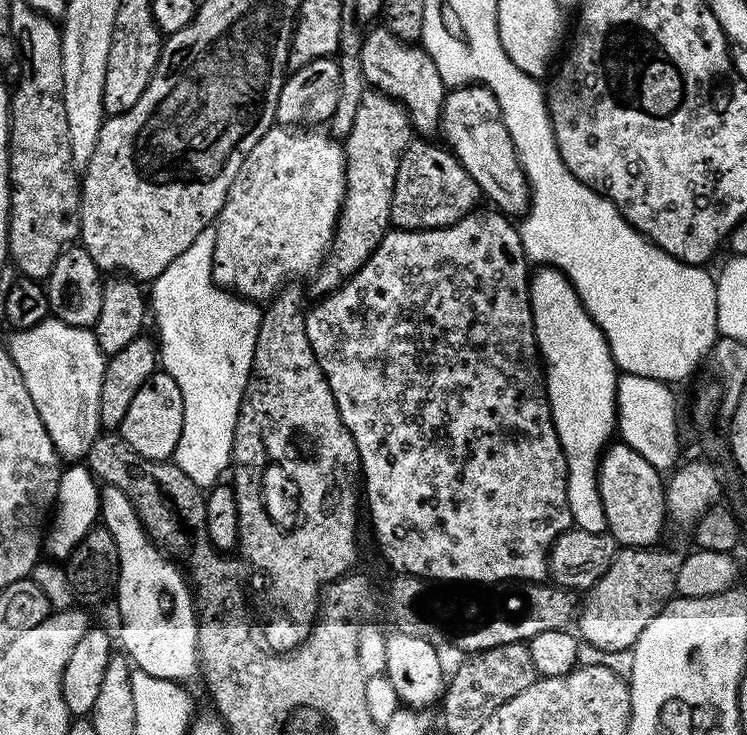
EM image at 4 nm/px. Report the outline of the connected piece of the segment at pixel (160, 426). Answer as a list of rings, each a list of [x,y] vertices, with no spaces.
[[[166,371],[153,372],[146,382],[142,382],[142,390],[134,394],[118,432],[143,460],[171,461],[182,434],[182,390],[178,390],[178,382],[174,382]]]

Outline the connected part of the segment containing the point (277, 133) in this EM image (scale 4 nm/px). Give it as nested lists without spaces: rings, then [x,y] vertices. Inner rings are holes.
[[[273,126],[269,132],[262,134],[258,146],[246,154],[246,162],[242,162],[242,170],[238,170],[238,178],[228,191],[228,201],[222,206],[214,228],[216,246],[212,259],[212,280],[225,290],[235,290],[241,297],[252,302],[268,302],[293,278],[311,277],[323,264],[325,256],[332,247],[332,237],[336,234],[336,220],[340,217],[340,207],[344,205],[344,149],[327,131],[301,130],[296,126]]]

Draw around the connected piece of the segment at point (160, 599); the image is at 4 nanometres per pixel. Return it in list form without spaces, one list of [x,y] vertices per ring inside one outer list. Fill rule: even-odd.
[[[107,486],[100,488],[100,515],[99,519],[102,521],[103,527],[110,530],[110,534],[114,534],[114,542],[118,546],[118,558],[120,559],[120,575],[116,578],[116,586],[114,589],[114,597],[116,596],[116,604],[120,607],[120,636],[118,632],[118,640],[124,643],[123,651],[126,653],[129,661],[139,671],[146,672],[156,678],[162,678],[163,680],[174,680],[177,682],[188,682],[188,679],[193,675],[194,677],[198,672],[198,665],[200,659],[198,658],[198,626],[196,625],[196,605],[192,603],[192,588],[190,587],[185,573],[181,571],[179,567],[161,549],[157,548],[152,543],[150,537],[145,534],[143,528],[140,527],[140,519],[138,514],[134,510],[134,506],[126,498],[126,494],[122,494],[122,490],[117,488],[109,488]]]

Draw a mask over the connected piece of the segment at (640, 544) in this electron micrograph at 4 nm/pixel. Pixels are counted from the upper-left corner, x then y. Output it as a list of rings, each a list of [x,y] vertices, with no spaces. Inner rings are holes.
[[[623,442],[609,443],[600,458],[600,497],[606,510],[607,533],[625,548],[651,548],[661,543],[664,523],[669,523],[665,477],[638,450]]]

